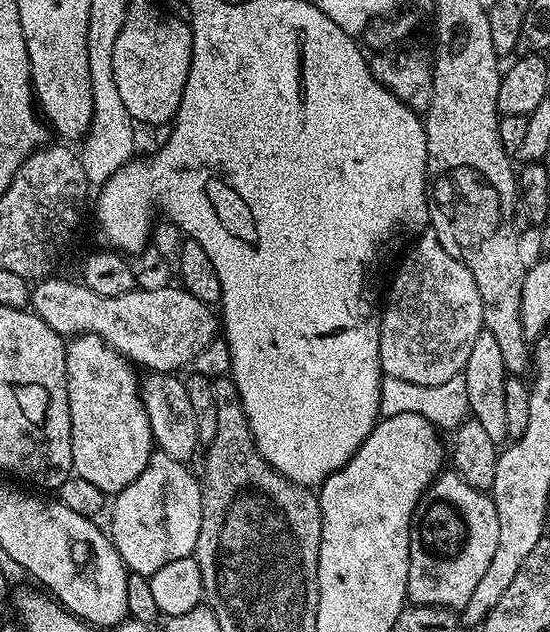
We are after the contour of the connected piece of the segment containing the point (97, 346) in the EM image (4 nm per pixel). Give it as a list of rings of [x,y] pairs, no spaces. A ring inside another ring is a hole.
[[[79,333],[66,341],[66,386],[68,387],[68,411],[72,431],[73,476],[88,479],[107,495],[117,495],[128,487],[148,467],[150,456],[156,451],[152,427],[144,411],[140,392],[140,377],[135,366],[121,353],[117,353],[104,339],[91,333]]]

